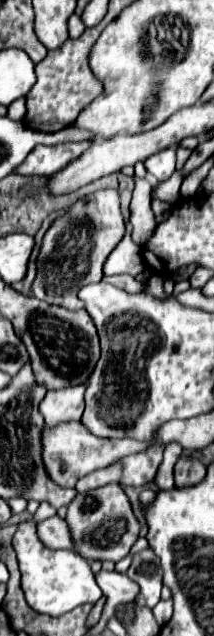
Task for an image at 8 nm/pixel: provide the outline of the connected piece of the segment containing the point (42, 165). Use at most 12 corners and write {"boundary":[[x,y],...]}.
{"boundary":[[91,143],[39,145],[17,175],[49,177]]}

